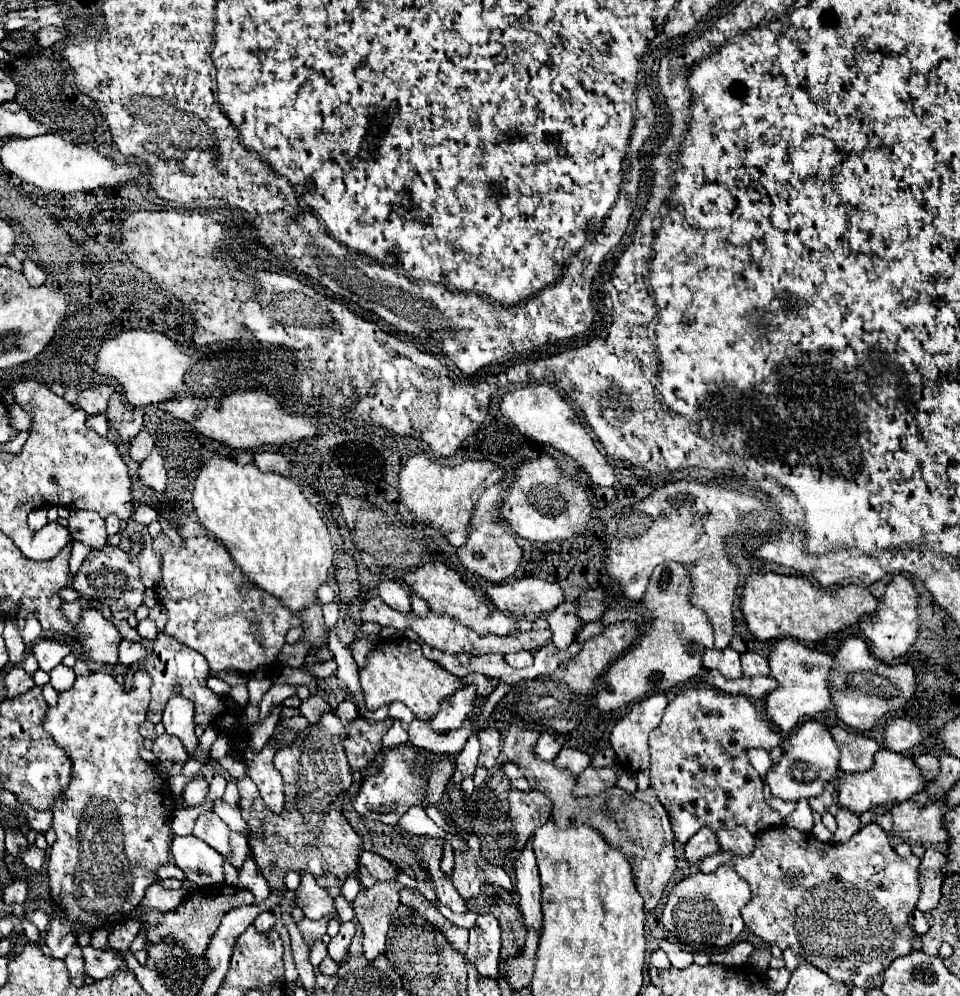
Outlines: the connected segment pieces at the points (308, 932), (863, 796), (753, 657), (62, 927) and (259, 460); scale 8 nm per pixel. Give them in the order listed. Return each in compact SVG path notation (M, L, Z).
M303 918L301 922L297 922L297 928L301 930L305 944L313 946L317 940L323 938L323 934L327 930L327 920L309 920L309 918Z
M881 748L875 756L875 764L869 772L855 772L855 774L845 774L839 778L837 790L839 790L839 804L849 808L853 814L861 816L863 812L875 808L875 806L893 806L899 802L909 800L915 792L921 792L927 788L927 780L923 778L921 770L917 768L917 764L893 750Z
M747 652L741 656L741 666L743 666L743 674L761 674L761 676L769 676L769 662L767 658L759 656L757 652Z
M91 672L87 676L77 676L73 688L59 694L59 706L49 708L45 716L45 732L49 732L73 760L73 780L53 806L53 830L57 834L57 840L51 846L53 854L49 856L53 914L49 930L43 934L53 958L65 958L77 942L73 924L85 926L87 932L91 932L117 924L117 920L133 914L145 890L157 882L157 868L171 862L169 848L173 840L171 820L175 812L175 798L167 780L139 754L143 748L139 726L145 722L145 714L147 708L133 712L129 692L125 692L113 676L105 672Z
M255 452L255 464L261 472L275 472L275 474L287 474L291 468L291 462L283 454L271 452Z

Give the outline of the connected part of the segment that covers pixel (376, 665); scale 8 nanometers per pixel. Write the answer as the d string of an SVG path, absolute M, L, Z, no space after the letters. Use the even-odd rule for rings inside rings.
M407 638L399 640L383 640L369 656L367 656L367 668L359 672L361 676L361 688L365 694L365 704L369 712L375 712L381 706L387 706L391 702L403 702L411 708L415 718L431 720L437 714L439 702L445 696L451 696L462 684L453 674L449 674L445 668L437 666L437 662L427 660L421 652L421 646L413 640L407 642Z

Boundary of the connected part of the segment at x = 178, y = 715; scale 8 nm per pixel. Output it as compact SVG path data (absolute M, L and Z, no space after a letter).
M173 694L165 706L163 724L167 734L177 736L185 744L189 754L195 752L197 736L195 736L195 702L193 700L181 694Z

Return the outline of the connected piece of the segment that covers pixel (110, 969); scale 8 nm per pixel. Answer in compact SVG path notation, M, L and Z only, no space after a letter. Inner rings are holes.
M83 948L83 958L85 958L85 972L93 980L105 980L115 976L121 968L125 968L125 958L117 950L99 950L99 948Z

